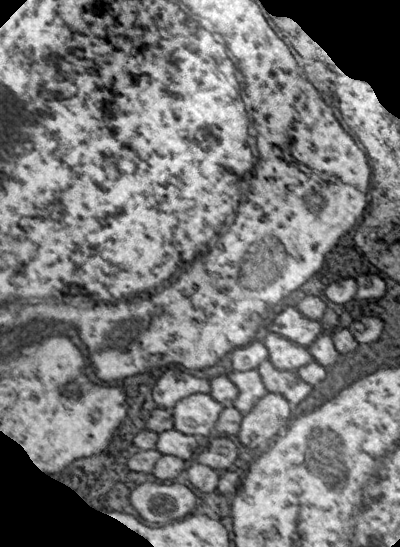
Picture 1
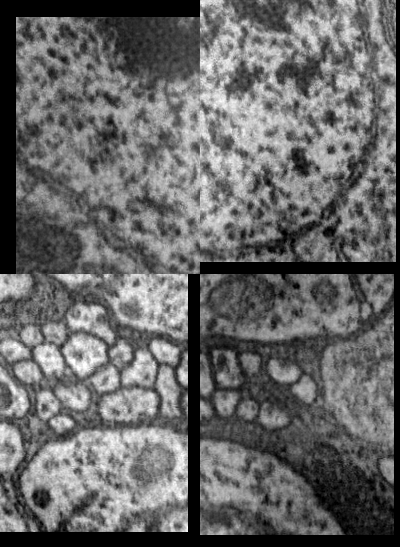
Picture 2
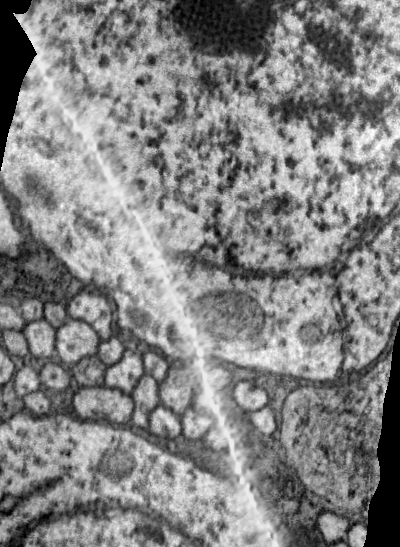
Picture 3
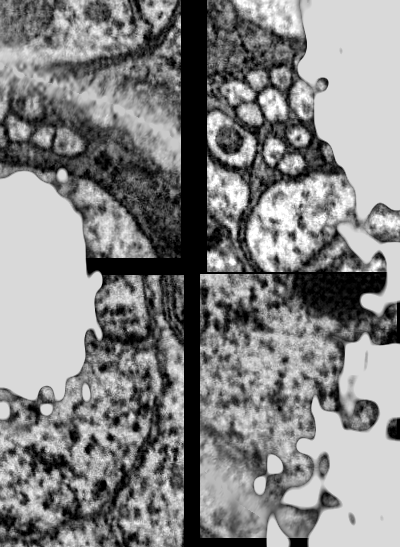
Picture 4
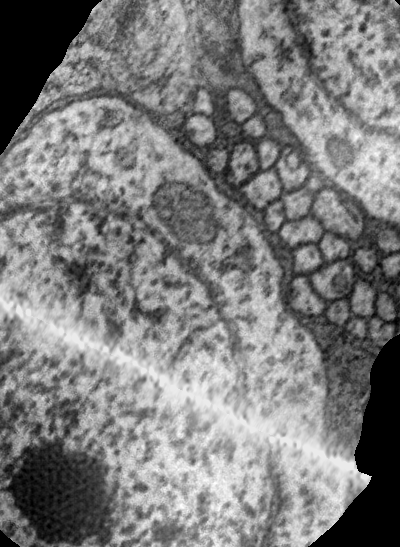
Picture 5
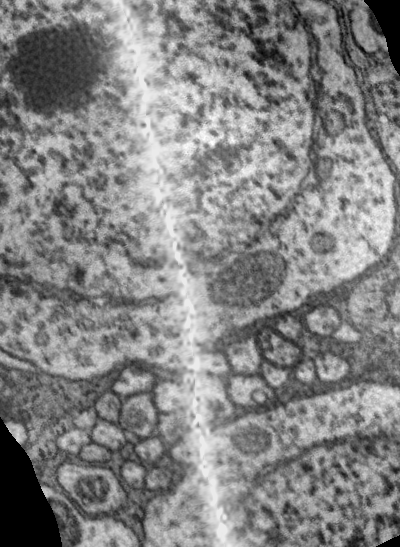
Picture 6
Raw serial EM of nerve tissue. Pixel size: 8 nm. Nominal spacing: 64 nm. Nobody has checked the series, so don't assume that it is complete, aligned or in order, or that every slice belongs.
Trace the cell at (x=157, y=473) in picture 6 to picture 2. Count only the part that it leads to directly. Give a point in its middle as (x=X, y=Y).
(x=63, y=424)

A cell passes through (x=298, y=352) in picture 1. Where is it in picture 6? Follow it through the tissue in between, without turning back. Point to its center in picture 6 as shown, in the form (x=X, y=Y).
(x=246, y=356)

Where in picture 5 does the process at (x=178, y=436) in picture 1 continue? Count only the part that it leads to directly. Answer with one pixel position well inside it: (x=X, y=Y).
(x=363, y=296)

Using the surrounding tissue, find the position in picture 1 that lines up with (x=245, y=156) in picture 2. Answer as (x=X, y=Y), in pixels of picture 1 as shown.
(x=162, y=163)

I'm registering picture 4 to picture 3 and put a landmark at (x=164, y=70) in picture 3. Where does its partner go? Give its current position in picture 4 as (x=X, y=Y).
(x=300, y=353)

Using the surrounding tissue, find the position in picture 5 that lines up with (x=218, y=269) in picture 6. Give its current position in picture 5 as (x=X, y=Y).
(x=189, y=246)

